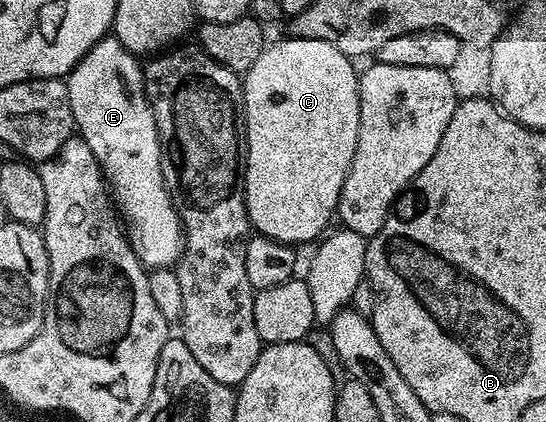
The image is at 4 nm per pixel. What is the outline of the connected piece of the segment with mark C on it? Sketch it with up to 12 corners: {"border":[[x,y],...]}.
{"border":[[283,36],[242,75],[255,234],[333,222],[359,74]]}

